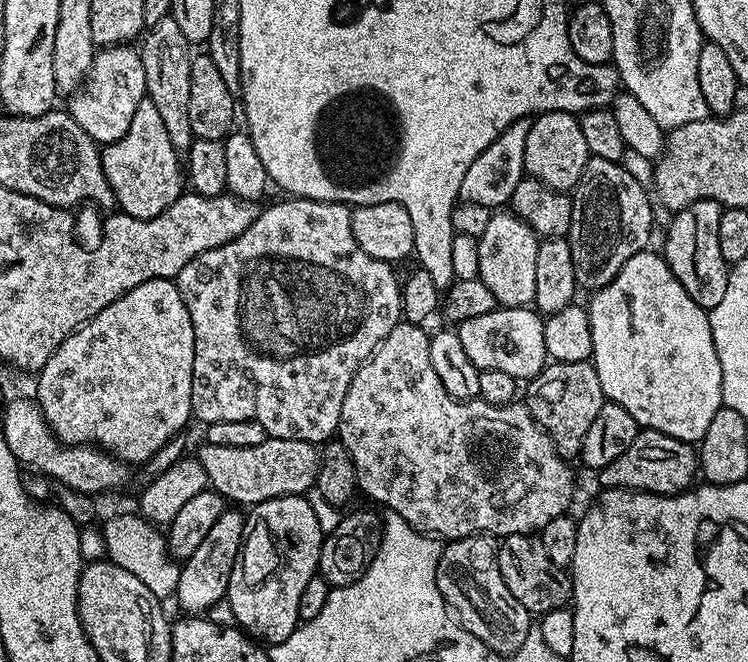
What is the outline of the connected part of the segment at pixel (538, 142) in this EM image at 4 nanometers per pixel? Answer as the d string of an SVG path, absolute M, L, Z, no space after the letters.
M541 112L532 120L526 137L524 171L559 192L575 189L590 158L580 121L571 112Z

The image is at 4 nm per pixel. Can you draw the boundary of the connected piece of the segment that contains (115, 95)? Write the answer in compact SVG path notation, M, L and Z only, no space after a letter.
M128 46L107 47L95 53L92 61L90 81L86 86L86 93L75 97L70 107L70 114L86 130L86 134L97 145L107 146L117 144L130 130L130 122L134 122L134 110L138 110L138 102L146 98L146 74L142 66L139 51L130 50Z

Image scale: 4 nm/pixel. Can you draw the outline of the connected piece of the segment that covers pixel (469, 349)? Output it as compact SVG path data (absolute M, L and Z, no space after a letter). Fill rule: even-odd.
M531 307L523 308L504 308L504 320L489 318L486 316L475 316L469 320L461 319L458 325L462 350L466 350L466 358L474 362L478 369L503 370L506 374L515 376L517 381L527 382L533 376L537 376L544 369L546 363L546 353L543 344L543 321Z

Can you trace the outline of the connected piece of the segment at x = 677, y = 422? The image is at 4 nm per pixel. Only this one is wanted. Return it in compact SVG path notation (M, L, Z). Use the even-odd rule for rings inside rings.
M645 250L630 257L622 266L622 270L617 273L615 279L611 283L603 285L593 296L596 297L589 304L586 304L590 338L592 339L590 360L596 365L598 382L602 386L605 397L611 403L625 408L641 429L661 432L675 440L682 440L686 444L695 445L704 437L706 429L710 426L710 421L714 419L714 414L718 414L718 410L722 406L722 366L718 362L718 350L714 350L714 338L710 330L708 312L700 308L698 302L694 302L694 298L690 298L690 294L686 294L686 290L682 290L682 282L678 282L678 278L674 278L674 274L663 255L656 253L655 256L652 250Z

